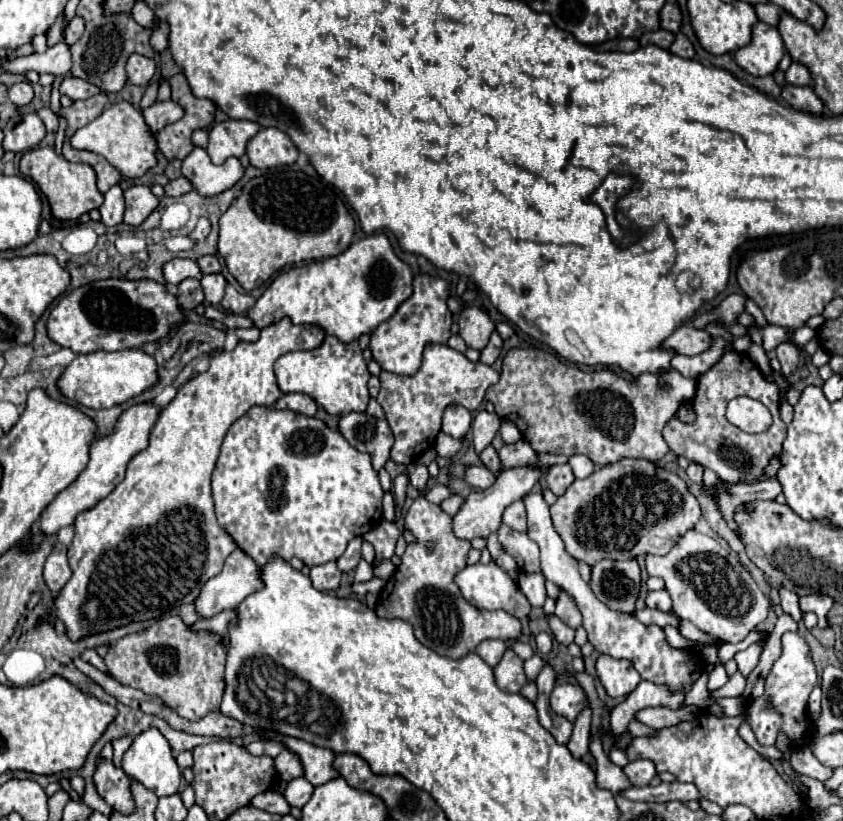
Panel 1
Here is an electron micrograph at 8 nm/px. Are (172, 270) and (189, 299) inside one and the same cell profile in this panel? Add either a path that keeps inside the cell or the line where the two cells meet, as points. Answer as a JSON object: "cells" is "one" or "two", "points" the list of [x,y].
{"cells":"two","points":[[174,289],[183,280],[185,280],[185,278],[200,279]]}

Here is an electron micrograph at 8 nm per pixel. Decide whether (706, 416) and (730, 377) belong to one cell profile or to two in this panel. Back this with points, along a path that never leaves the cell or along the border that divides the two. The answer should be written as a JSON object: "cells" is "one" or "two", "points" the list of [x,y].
{"cells":"one","points":[[709,406],[718,379]]}

